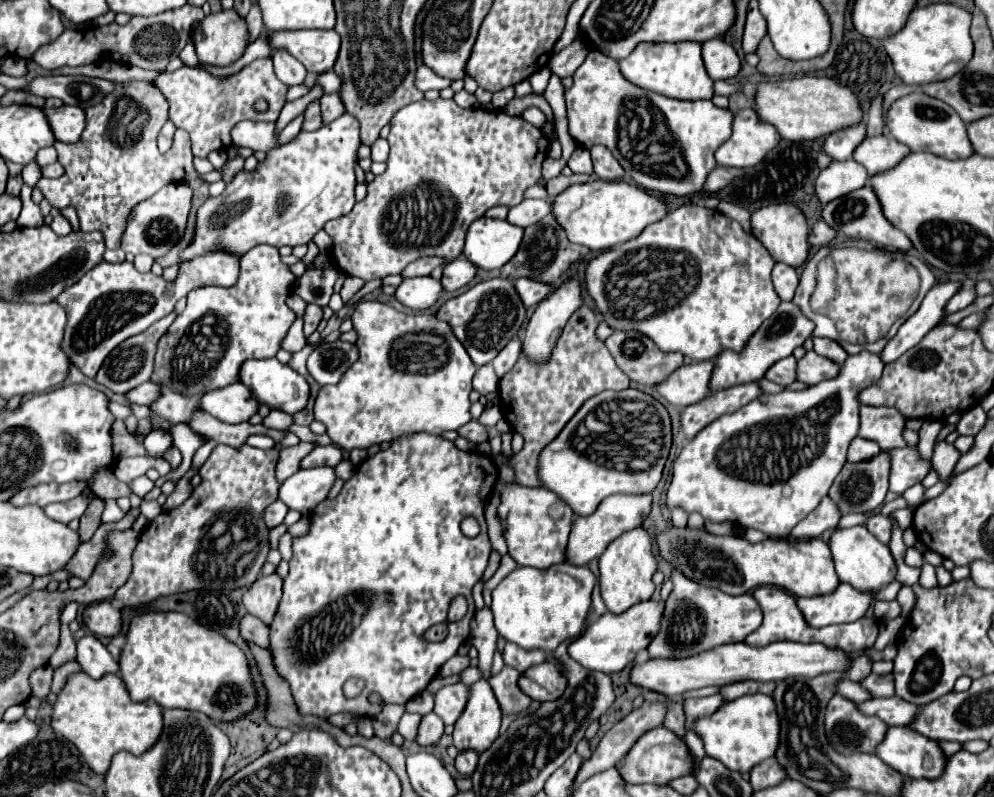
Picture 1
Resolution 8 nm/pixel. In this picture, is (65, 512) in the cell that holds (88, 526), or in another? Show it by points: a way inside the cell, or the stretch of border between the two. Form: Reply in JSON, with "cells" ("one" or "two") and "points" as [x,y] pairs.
{"cells":"two","points":[[79,519],[84,514],[84,511],[86,511],[86,509],[88,508],[89,502]]}

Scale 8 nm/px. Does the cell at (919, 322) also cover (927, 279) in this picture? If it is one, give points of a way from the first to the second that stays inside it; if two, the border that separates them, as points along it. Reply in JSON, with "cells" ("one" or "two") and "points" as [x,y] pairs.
{"cells":"two","points":[[879,354],[884,350],[886,343],[898,333],[900,325],[918,311],[928,291],[937,285],[939,281]]}

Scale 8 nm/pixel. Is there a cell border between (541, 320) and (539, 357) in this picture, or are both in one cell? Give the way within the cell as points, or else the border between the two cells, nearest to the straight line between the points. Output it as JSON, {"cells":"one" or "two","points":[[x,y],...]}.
{"cells":"one","points":[[541,339]]}

